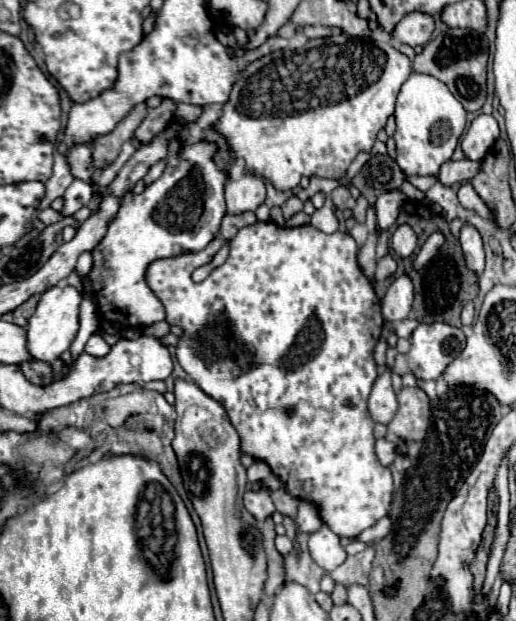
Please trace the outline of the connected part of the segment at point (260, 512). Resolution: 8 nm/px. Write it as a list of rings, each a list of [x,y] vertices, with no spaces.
[[[259,490],[259,492],[245,492],[243,496],[243,504],[245,508],[255,516],[255,520],[265,520],[275,512],[275,506],[271,502],[271,496],[267,490]]]

